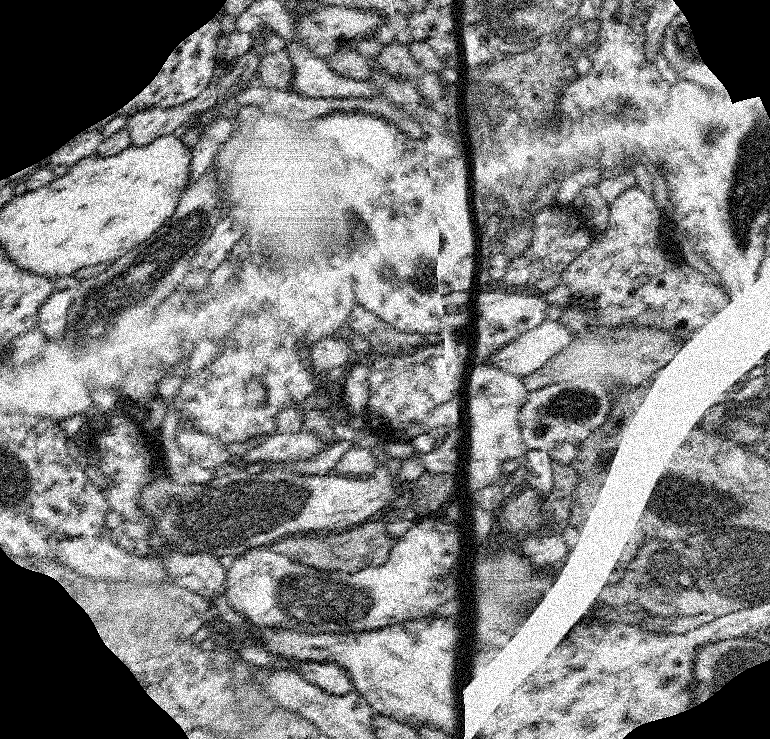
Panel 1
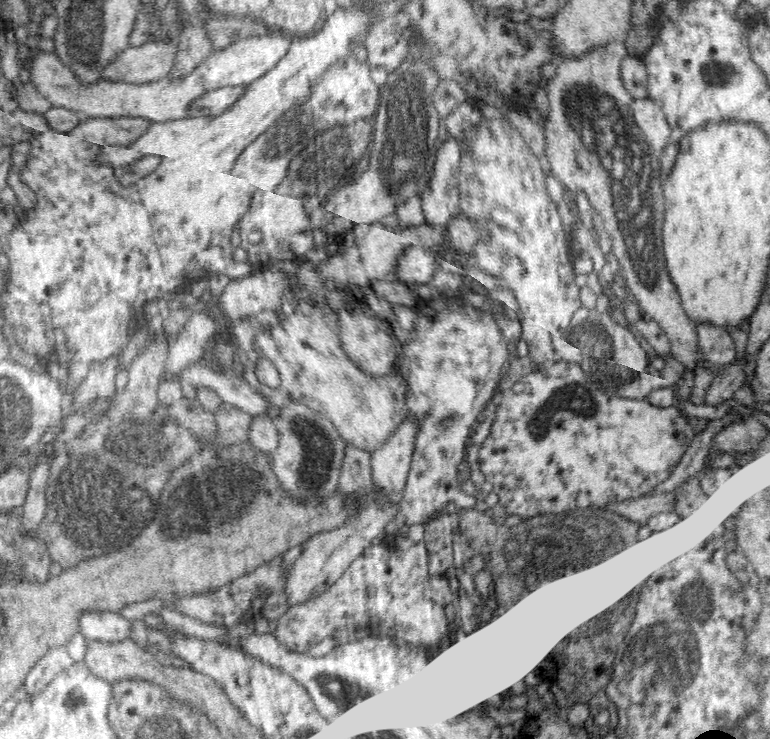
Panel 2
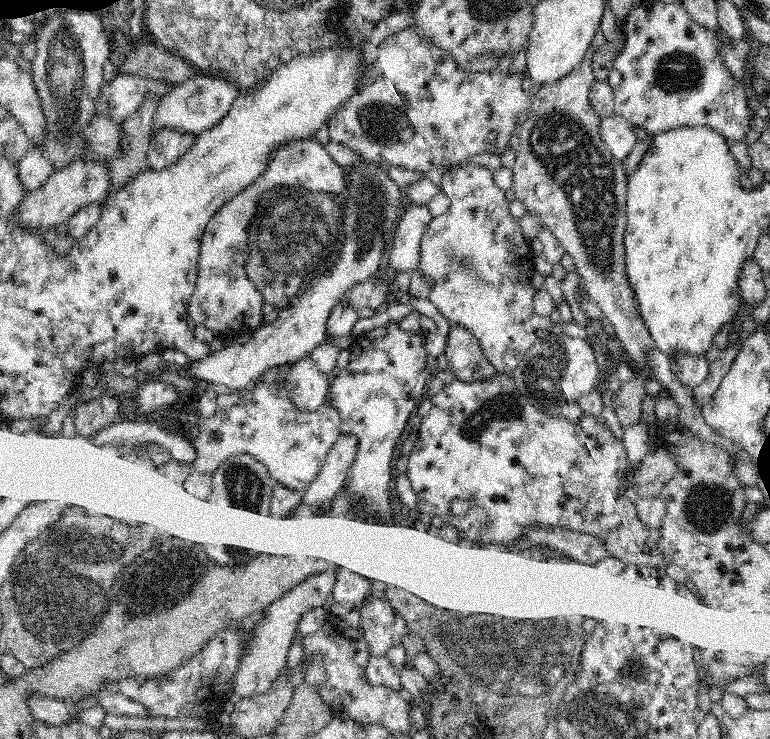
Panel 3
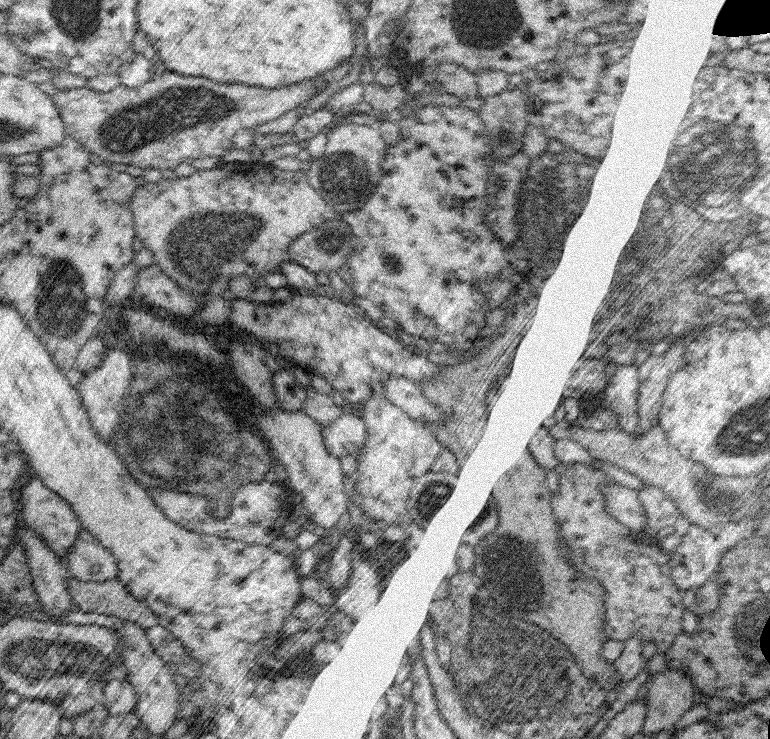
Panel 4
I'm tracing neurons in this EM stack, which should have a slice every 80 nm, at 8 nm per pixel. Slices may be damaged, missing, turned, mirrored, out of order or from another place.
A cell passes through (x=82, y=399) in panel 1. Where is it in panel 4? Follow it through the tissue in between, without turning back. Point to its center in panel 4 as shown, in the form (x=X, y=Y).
(x=12, y=116)

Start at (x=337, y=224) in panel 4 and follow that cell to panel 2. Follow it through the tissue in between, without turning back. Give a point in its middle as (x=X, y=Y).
(x=536, y=331)

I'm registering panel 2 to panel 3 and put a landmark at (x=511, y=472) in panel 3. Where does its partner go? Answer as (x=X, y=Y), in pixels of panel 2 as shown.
(x=570, y=455)

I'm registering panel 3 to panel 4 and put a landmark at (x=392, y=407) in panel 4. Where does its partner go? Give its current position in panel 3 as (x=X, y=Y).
(x=335, y=429)

